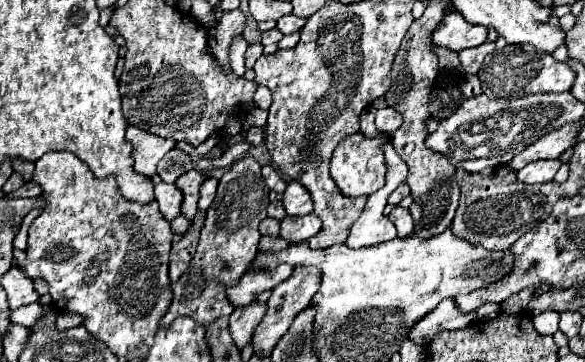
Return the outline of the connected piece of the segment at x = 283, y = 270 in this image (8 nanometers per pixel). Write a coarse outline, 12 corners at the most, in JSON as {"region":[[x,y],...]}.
{"region":[[291,265],[275,273],[245,273],[227,287],[233,307],[249,305],[259,293],[291,275]]}

